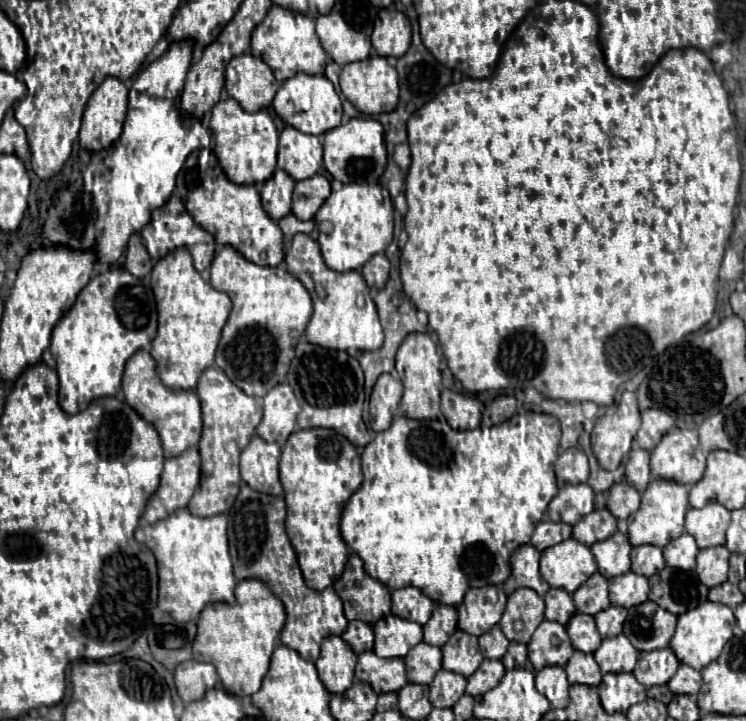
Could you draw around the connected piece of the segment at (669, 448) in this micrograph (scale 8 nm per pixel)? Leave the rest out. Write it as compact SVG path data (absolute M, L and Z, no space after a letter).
M689 428L669 430L669 434L665 434L665 438L651 452L651 474L655 478L675 480L675 482L681 482L685 486L697 484L705 474L705 452L699 446L697 432L689 430Z

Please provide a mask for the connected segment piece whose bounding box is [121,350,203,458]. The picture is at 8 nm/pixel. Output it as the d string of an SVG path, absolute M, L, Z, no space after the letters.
M139 350L135 352L129 362L125 364L123 372L123 392L125 392L125 402L137 410L141 418L151 422L155 430L159 432L159 438L163 442L163 452L165 458L173 458L181 452L185 452L189 446L197 446L201 438L201 402L193 390L169 390L163 386L159 374L157 374L157 362L151 356L149 350Z

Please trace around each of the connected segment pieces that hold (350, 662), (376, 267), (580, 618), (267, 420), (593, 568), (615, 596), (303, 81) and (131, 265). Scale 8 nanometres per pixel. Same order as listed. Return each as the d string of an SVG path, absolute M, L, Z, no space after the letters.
M329 636L321 642L321 656L315 662L319 678L329 692L345 692L353 684L357 654L341 636Z
M385 254L373 256L361 270L369 288L383 288L389 276L389 260Z
M575 614L567 624L567 634L575 650L581 652L595 652L601 644L601 636L597 632L595 620L589 614Z
M287 382L277 384L265 396L263 420L259 422L255 430L257 436L261 436L267 442L277 442L279 446L283 446L289 434L295 430L299 412L301 412L301 406L291 386Z
M569 538L541 554L541 576L553 588L563 588L573 594L591 574L597 572L597 562L589 546Z
M621 574L609 580L611 604L631 608L645 602L649 596L649 580L639 574Z
M303 72L283 82L283 86L275 94L273 108L287 126L293 126L297 130L305 130L305 134L317 134L317 136L337 128L343 116L341 100L333 84L325 76L309 76Z
M133 234L131 240L129 240L125 268L127 268L133 276L137 276L137 278L145 278L145 276L151 274L151 270L153 270L153 264L151 264L149 252L145 250L145 246L143 246L139 234Z

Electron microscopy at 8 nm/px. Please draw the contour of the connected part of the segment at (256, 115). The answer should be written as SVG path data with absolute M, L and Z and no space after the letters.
M233 98L221 100L211 110L209 130L215 140L213 152L217 154L219 164L231 182L259 186L273 176L273 170L277 166L279 136L277 136L277 128L273 124L271 116L265 110L243 112L243 108L239 106L237 100L233 100Z

